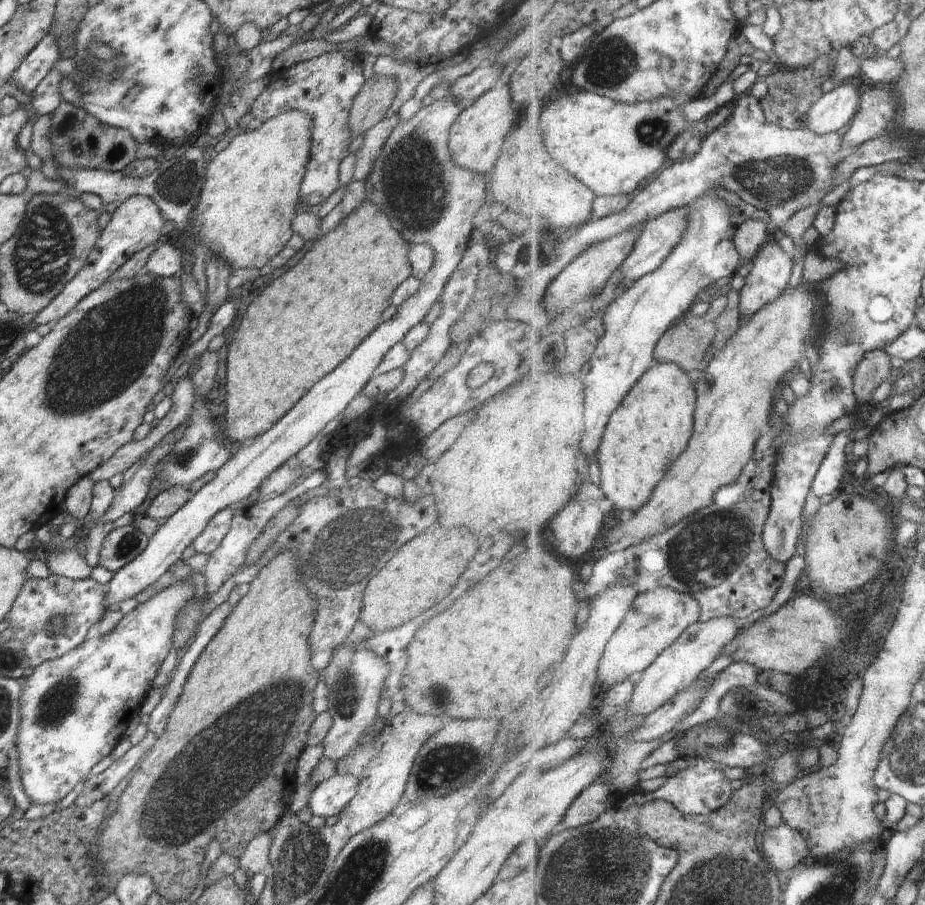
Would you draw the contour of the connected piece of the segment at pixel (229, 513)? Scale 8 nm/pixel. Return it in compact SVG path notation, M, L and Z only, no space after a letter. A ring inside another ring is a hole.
M232 507L217 512L208 521L204 532L192 542L192 548L196 552L202 552L202 554L212 554L222 544L222 540L228 534L232 518L234 518Z

